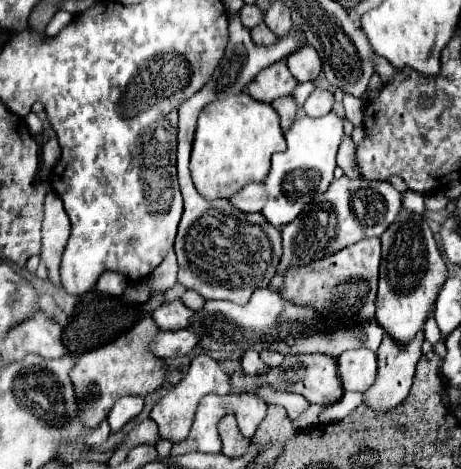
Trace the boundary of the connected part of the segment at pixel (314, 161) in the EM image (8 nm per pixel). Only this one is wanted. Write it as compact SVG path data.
M334 113L316 119L300 115L284 133L288 149L272 155L272 167L264 179L268 201L262 209L262 215L268 219L268 223L272 223L274 227L284 227L292 223L316 195L324 193L330 187L336 169L338 145L344 135L342 123L344 119Z

